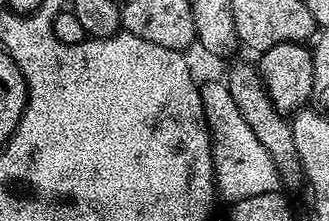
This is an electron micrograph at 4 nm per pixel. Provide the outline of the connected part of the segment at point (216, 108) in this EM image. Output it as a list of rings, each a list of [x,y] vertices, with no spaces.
[[[212,79],[199,84],[204,112],[208,118],[208,131],[212,135],[212,160],[216,166],[216,189],[221,200],[235,201],[246,197],[258,197],[262,193],[280,191],[282,176],[262,141],[254,137],[254,129],[242,121],[234,97],[230,97],[227,82]]]

